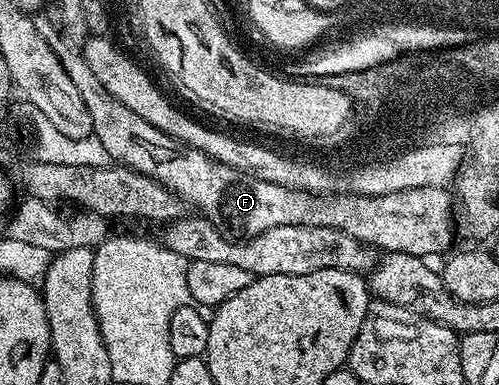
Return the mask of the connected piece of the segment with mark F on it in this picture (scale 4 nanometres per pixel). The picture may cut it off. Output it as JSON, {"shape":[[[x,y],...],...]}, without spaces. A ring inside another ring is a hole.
{"shape":[[[36,16],[34,23],[41,39],[53,47],[53,55],[61,59],[61,67],[65,67],[65,75],[73,79],[81,99],[85,99],[85,107],[89,107],[89,116],[93,118],[93,136],[109,151],[112,162],[136,169],[141,175],[149,175],[149,179],[160,181],[190,208],[192,205],[195,208],[192,210],[198,211],[210,224],[230,236],[242,239],[261,235],[261,231],[269,231],[269,227],[312,225],[340,229],[358,241],[387,253],[408,253],[414,257],[431,259],[434,253],[446,254],[452,248],[451,228],[457,225],[457,221],[451,218],[453,197],[446,188],[417,187],[376,197],[353,193],[336,196],[291,190],[277,183],[266,182],[265,179],[251,177],[210,158],[200,150],[175,141],[141,119],[136,112],[129,111],[124,103],[105,91],[82,52],[75,48],[74,40],[66,41],[59,34],[58,27],[47,17]]]}

